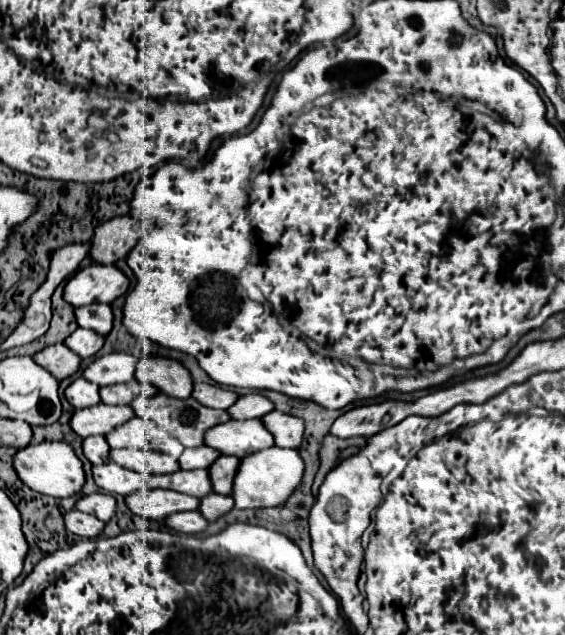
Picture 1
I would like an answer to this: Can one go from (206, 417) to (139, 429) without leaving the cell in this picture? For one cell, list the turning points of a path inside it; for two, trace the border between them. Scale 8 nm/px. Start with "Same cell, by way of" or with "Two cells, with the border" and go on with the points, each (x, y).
Two cells, with the border (143, 418), (159, 426), (159, 428), (164, 428), (169, 434), (172, 434), (172, 437), (177, 438), (184, 447)

